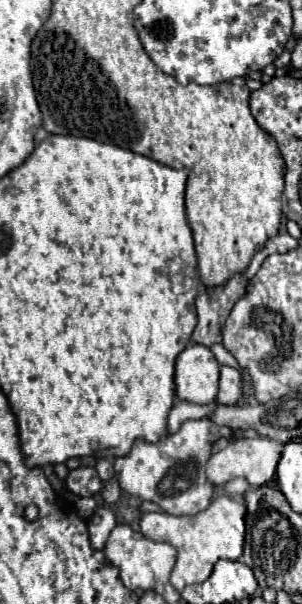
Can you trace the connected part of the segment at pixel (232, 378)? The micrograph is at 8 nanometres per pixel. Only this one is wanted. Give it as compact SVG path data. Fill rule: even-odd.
M221 366L217 402L219 404L239 404L239 400L241 400L241 376L239 376L239 370L231 368L231 366Z

